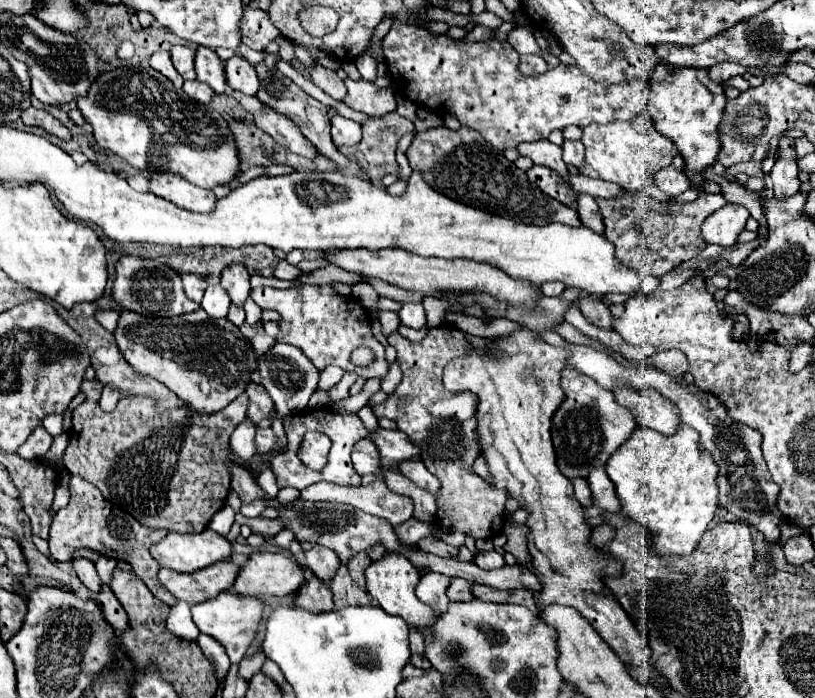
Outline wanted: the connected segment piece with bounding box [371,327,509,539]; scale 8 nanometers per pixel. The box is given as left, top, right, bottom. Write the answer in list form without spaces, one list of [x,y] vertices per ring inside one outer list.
[[[455,327],[429,329],[427,337],[419,343],[411,343],[399,333],[391,333],[387,341],[397,349],[397,363],[403,371],[403,379],[383,403],[371,407],[375,417],[395,421],[399,431],[403,431],[419,447],[425,467],[439,477],[441,491],[437,495],[437,525],[443,529],[471,533],[475,539],[493,539],[503,529],[505,501],[509,493],[493,487],[473,471],[473,463],[481,455],[475,421],[475,395],[451,393],[441,381],[445,365],[461,355],[467,355],[473,345],[467,341],[465,331]]]

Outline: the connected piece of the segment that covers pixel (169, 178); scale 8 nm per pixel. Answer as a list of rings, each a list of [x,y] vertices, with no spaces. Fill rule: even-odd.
[[[155,173],[151,177],[149,191],[195,213],[213,211],[217,205],[217,197],[211,189],[191,185],[187,179],[175,173]]]

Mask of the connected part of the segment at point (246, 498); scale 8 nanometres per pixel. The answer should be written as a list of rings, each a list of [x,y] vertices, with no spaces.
[[[229,463],[229,467],[231,467],[231,473],[233,473],[231,489],[239,495],[243,505],[249,505],[253,501],[261,501],[265,497],[263,489],[257,485],[255,477],[247,469],[241,469],[235,463]]]

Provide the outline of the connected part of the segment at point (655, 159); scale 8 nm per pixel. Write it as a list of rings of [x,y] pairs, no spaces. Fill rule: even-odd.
[[[641,113],[631,121],[613,121],[607,125],[591,123],[583,129],[581,143],[585,145],[585,163],[579,171],[587,177],[613,181],[627,191],[643,191],[653,183],[653,175],[671,165],[673,157],[679,153],[671,139],[657,135],[649,113]]]

